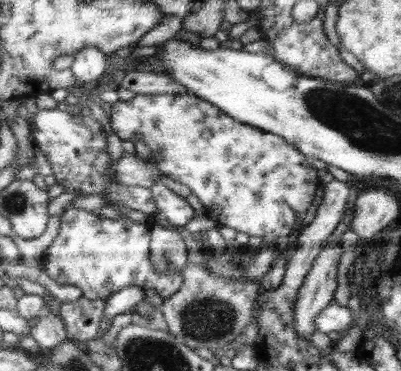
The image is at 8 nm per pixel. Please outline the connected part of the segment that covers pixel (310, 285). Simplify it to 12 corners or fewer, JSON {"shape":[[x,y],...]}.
{"shape":[[330,234],[301,285],[295,330],[310,340],[313,320],[335,302],[342,237]]}

